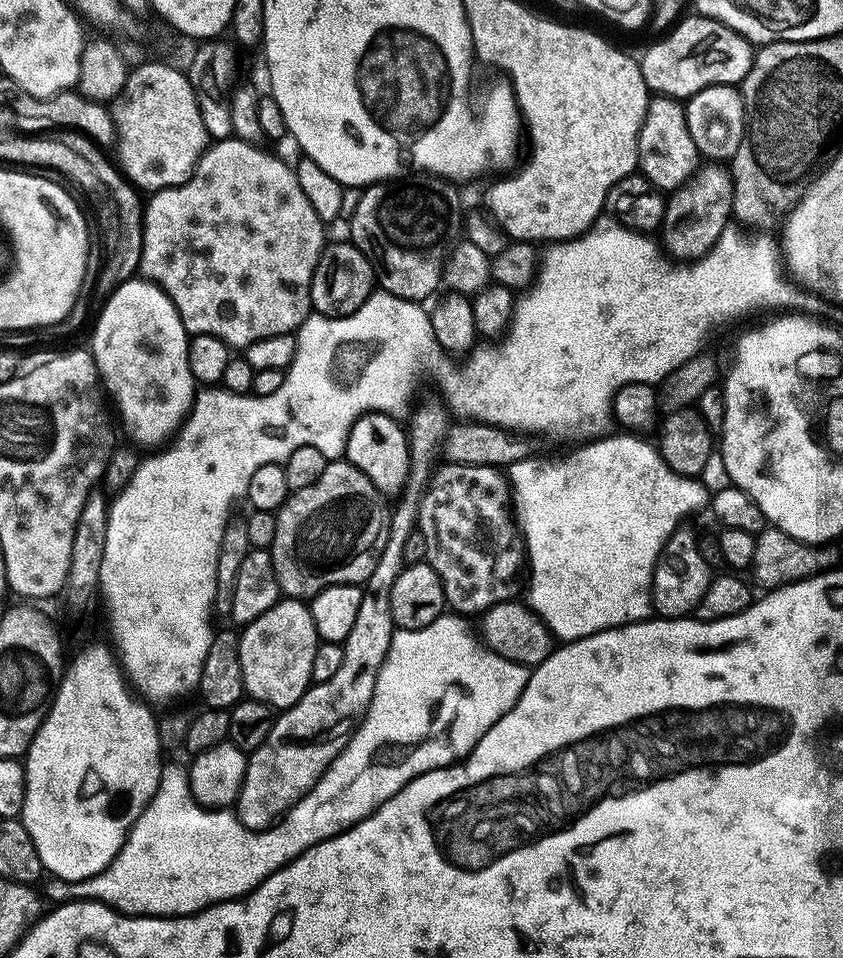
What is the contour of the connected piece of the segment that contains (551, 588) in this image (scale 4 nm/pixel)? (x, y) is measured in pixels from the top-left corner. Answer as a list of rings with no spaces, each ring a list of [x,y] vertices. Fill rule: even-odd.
[[[620,434],[624,436],[605,435],[603,438],[593,439],[583,446],[576,446],[569,456],[556,456],[553,460],[533,458],[509,464],[506,469],[506,480],[510,485],[510,508],[514,513],[514,524],[522,537],[523,547],[526,549],[526,568],[529,576],[528,597],[526,603],[536,617],[539,618],[557,641],[581,640],[587,636],[598,634],[602,630],[620,628],[623,624],[637,624],[640,620],[649,619],[653,615],[652,606],[652,575],[656,569],[658,558],[666,546],[666,542],[681,527],[680,524],[691,512],[707,505],[710,500],[709,489],[700,485],[699,479],[690,476],[679,476],[670,470],[667,462],[660,456],[660,449],[655,443],[647,444],[636,434]]]

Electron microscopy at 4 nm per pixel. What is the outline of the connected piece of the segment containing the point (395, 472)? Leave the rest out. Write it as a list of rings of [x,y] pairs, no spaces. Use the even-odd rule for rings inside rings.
[[[368,412],[357,418],[348,435],[348,463],[362,470],[362,474],[366,474],[366,478],[374,482],[376,489],[388,498],[403,493],[408,483],[408,473],[411,471],[408,433],[405,425],[400,423],[397,417],[387,416],[385,412]]]

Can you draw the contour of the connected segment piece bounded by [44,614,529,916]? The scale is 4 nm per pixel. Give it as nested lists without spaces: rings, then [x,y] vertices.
[[[445,614],[434,622],[430,622],[430,626],[422,626],[422,630],[401,628],[393,631],[392,645],[382,662],[382,670],[378,670],[378,682],[374,682],[374,698],[370,702],[359,728],[348,737],[348,744],[345,748],[329,762],[328,768],[322,774],[322,778],[318,778],[316,785],[289,812],[285,812],[272,827],[261,828],[257,831],[257,829],[248,828],[243,824],[237,818],[235,811],[203,808],[192,797],[192,791],[188,785],[187,767],[183,763],[181,765],[165,763],[160,770],[160,785],[154,794],[154,798],[144,807],[142,814],[134,822],[132,831],[128,833],[128,839],[125,840],[122,850],[112,859],[110,866],[106,866],[106,870],[102,870],[85,880],[73,882],[55,878],[49,879],[47,881],[49,884],[44,888],[45,894],[52,899],[52,902],[99,900],[102,904],[109,904],[117,912],[130,916],[194,916],[197,912],[206,910],[212,904],[221,904],[224,900],[239,900],[247,896],[267,876],[274,874],[282,866],[289,864],[295,856],[300,856],[306,850],[310,850],[310,846],[320,844],[323,840],[328,840],[340,832],[345,832],[347,828],[353,828],[358,822],[362,822],[374,809],[382,806],[382,802],[394,798],[394,794],[398,794],[398,790],[402,790],[402,786],[410,783],[415,776],[421,776],[435,768],[449,768],[451,764],[463,760],[474,750],[474,746],[478,746],[478,742],[484,737],[486,730],[490,730],[490,726],[494,726],[494,722],[498,722],[498,718],[502,718],[516,705],[522,690],[526,690],[529,673],[529,669],[525,665],[515,664],[506,658],[502,658],[497,652],[489,651],[474,636],[472,638],[468,630],[468,624],[464,620],[467,619],[460,614]]]

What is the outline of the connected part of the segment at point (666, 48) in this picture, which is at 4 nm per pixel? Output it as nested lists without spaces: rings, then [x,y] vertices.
[[[685,15],[671,31],[657,39],[660,40],[657,44],[650,45],[644,56],[639,57],[642,78],[646,78],[649,93],[684,102],[698,94],[698,90],[706,90],[706,86],[738,86],[746,78],[752,65],[753,45],[714,18],[691,15]]]

